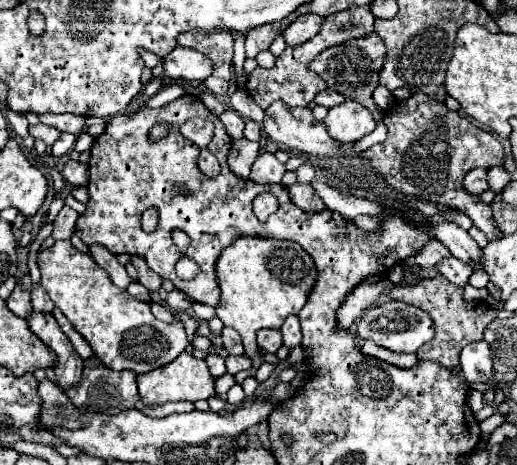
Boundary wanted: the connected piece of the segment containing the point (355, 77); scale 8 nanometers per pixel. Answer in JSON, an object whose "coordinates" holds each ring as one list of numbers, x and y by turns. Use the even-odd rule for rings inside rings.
{"coordinates":[[370,33,368,37,358,37,358,39,346,41,346,45,334,45,334,47,324,49,320,53,320,57,316,57,312,61,310,69,316,71,330,89,336,89,346,99,354,99,360,105,364,105,366,109,370,109,374,119,380,123,384,113,372,101,372,89,376,89,376,85,378,85,378,75,380,75,380,69,384,67,384,57,386,57,384,43,380,41,380,37,376,33]]}

